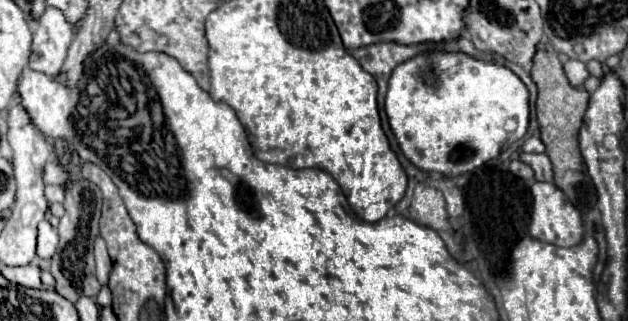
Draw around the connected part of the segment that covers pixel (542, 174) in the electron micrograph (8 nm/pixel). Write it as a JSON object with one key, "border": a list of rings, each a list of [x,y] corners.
{"border":[[[522,152],[520,160],[526,162],[528,166],[532,166],[532,170],[536,172],[536,180],[552,182],[552,164],[550,164],[546,154],[526,154],[526,152]]]}

